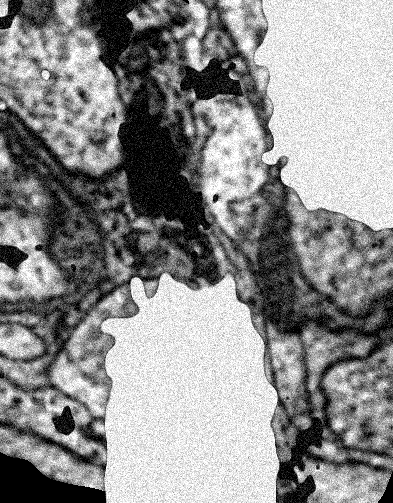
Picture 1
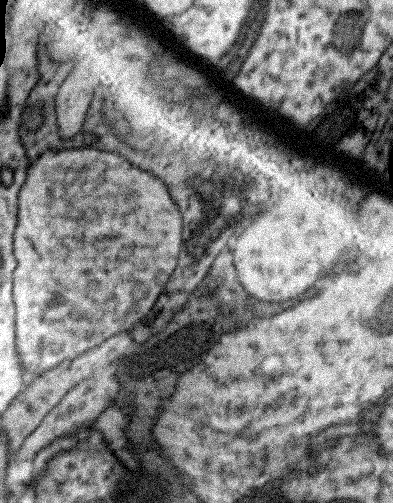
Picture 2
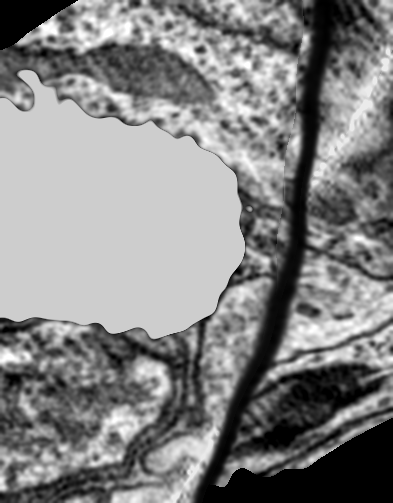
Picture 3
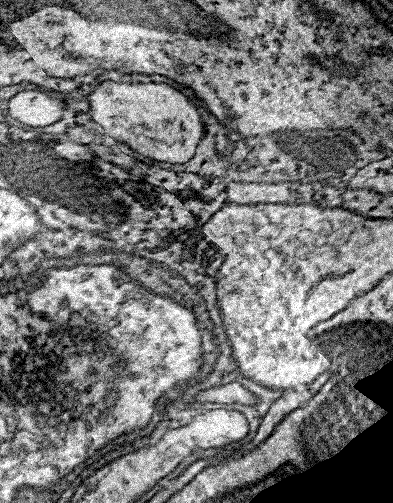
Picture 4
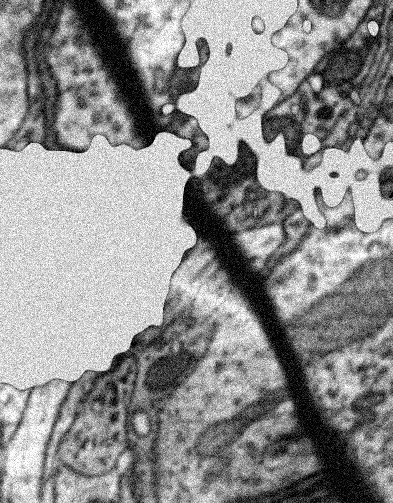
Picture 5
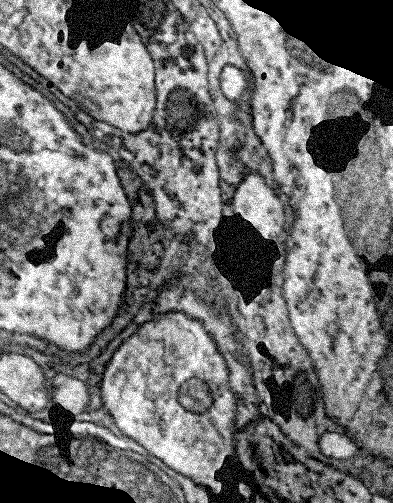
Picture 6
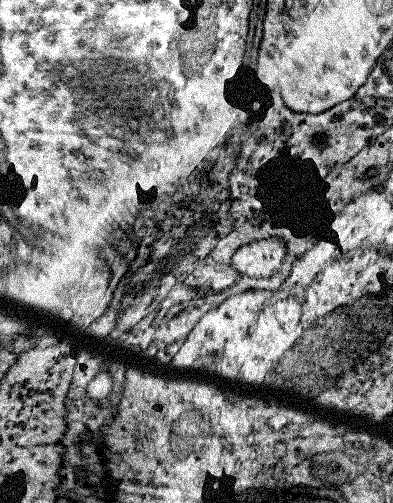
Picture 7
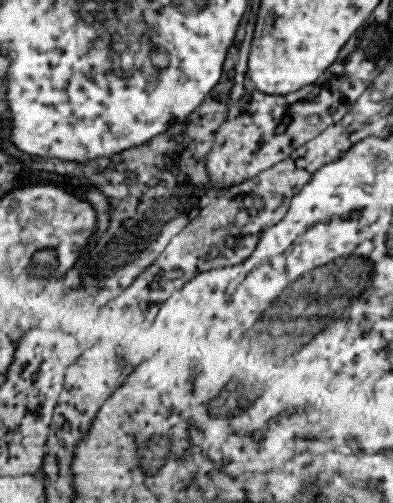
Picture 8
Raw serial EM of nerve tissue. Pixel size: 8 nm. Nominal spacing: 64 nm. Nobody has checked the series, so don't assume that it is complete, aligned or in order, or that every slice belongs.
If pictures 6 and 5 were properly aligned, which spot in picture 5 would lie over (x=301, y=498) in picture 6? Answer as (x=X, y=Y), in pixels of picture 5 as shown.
(x=80, y=416)

